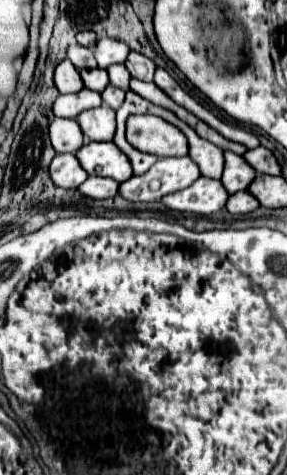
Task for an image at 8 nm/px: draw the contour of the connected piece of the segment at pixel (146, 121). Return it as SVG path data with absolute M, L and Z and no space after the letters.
M129 116L127 140L141 152L155 156L187 156L185 134L159 116Z

